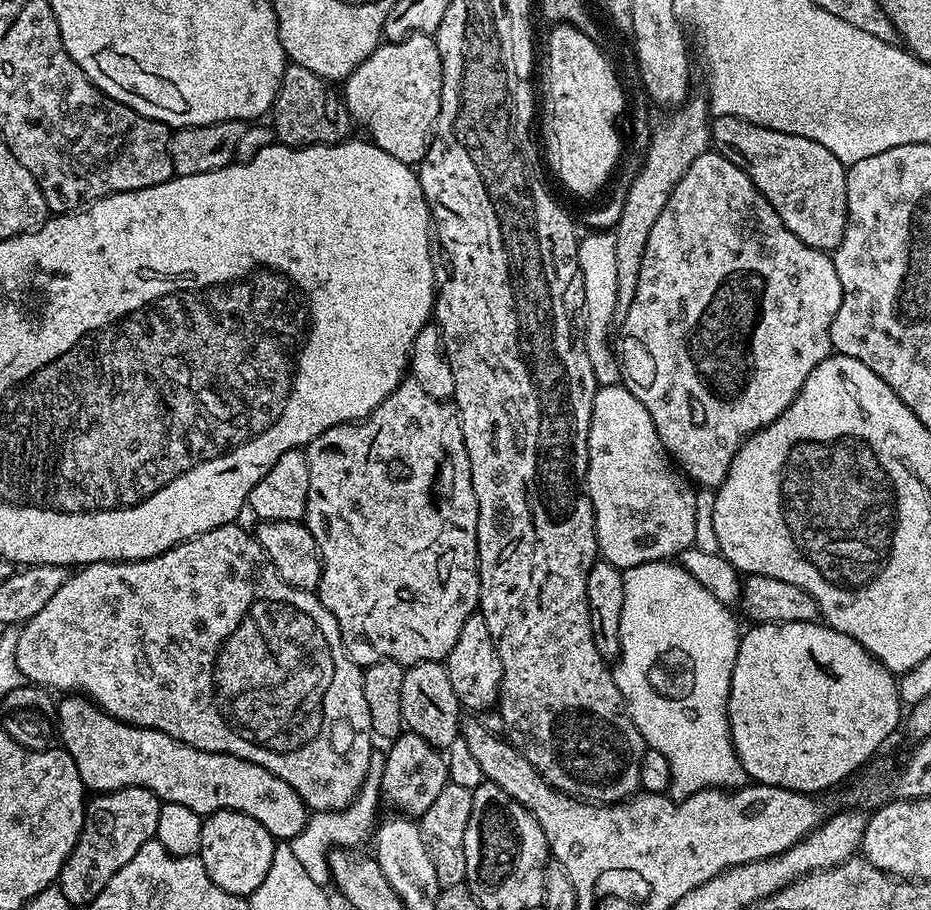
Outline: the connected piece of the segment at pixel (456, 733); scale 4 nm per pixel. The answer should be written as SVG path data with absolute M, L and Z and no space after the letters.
M427 660L405 667L401 709L405 727L436 748L447 750L450 742L460 736L462 705L458 702L458 694L454 694L454 686L450 686L447 667L441 661Z

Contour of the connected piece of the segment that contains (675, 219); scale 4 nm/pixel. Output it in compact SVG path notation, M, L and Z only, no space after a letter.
M709 150L690 162L690 170L686 170L678 186L674 186L662 214L658 214L658 222L654 222L654 230L650 230L650 238L646 238L642 270L638 274L638 290L634 290L634 302L630 302L630 314L626 314L626 322L618 328L618 359L623 379L631 385L634 398L638 398L638 402L642 402L646 410L650 410L658 438L662 438L662 446L672 457L677 469L693 485L709 490L719 488L730 470L734 454L748 441L748 437L777 420L802 390L810 370L814 370L818 362L833 355L828 331L830 322L834 322L834 314L838 314L838 306L842 306L843 297L842 282L838 282L838 270L834 270L831 255L806 246L806 242L802 242L798 234L786 230L774 206L766 202L751 178L738 170L738 166L730 162L730 158L726 158L721 152Z

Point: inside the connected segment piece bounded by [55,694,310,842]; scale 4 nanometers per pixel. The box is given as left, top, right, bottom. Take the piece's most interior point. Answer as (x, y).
(110, 755)

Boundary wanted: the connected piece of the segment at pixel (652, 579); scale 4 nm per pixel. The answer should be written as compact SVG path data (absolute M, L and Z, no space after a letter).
M655 560L623 569L622 573L625 602L621 614L621 650L612 668L612 679L645 745L666 754L672 775L671 795L683 798L704 788L741 787L746 780L744 767L736 757L728 725L730 678L742 635L742 628L732 617L733 609L718 602L678 562Z

